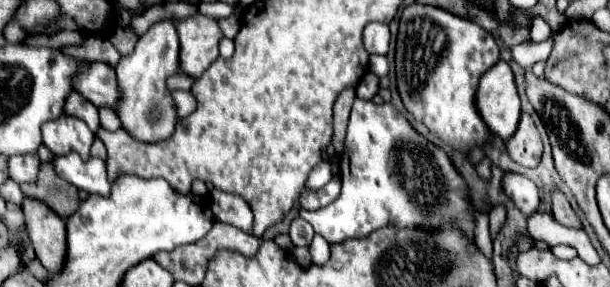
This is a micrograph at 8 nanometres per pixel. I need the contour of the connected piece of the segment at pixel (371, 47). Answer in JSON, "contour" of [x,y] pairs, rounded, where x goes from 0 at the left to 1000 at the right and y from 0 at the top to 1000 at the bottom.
{"contour":[[[603,80],[597,94],[597,164],[603,185],[616,185],[616,192],[633,192],[636,185],[636,150],[639,150],[639,101],[630,80]]]}

